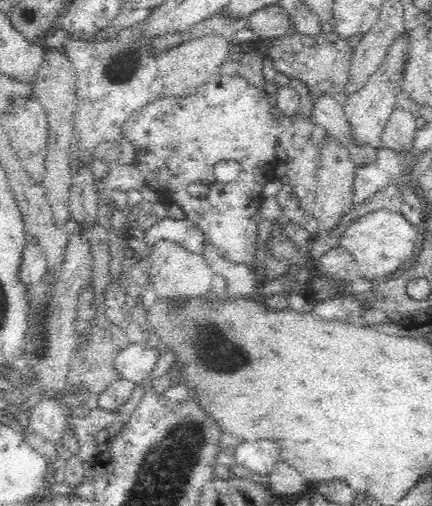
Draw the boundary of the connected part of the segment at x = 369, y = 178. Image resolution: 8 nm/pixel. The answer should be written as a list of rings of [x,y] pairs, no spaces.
[[[380,147],[379,160],[376,163],[358,167],[354,186],[354,205],[377,197],[378,193],[394,183],[396,178],[403,178],[405,152],[396,152]]]

